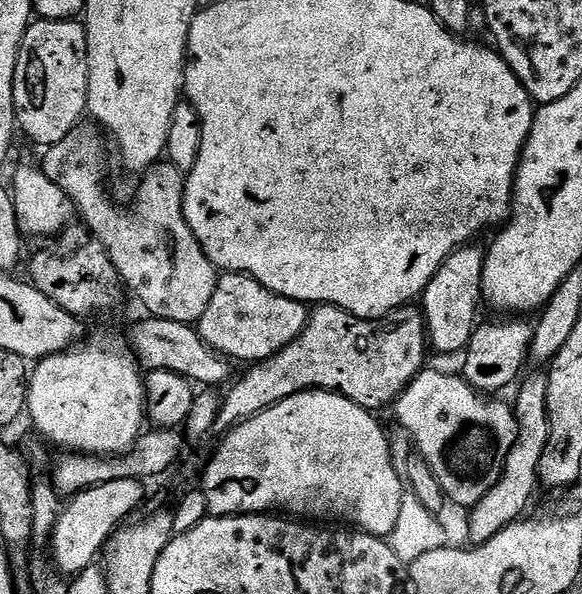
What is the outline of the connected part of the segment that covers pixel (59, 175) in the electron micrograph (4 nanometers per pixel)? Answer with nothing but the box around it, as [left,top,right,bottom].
[41,122,221,325]

